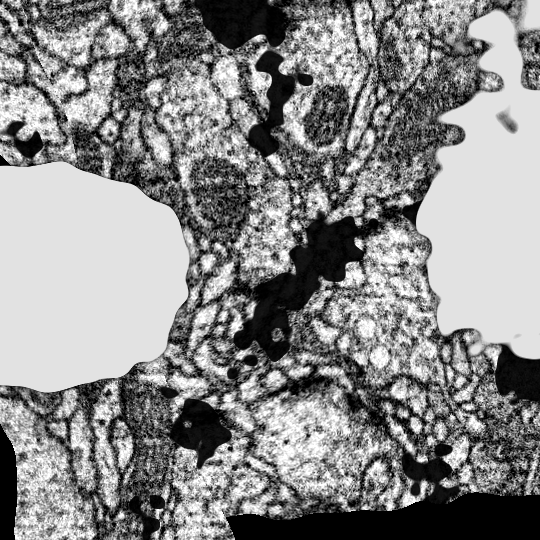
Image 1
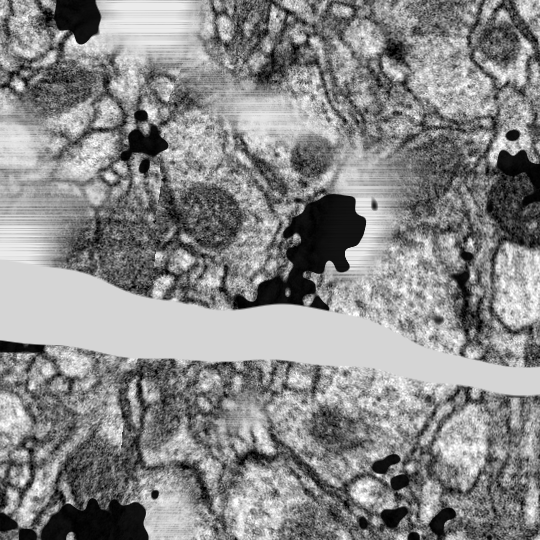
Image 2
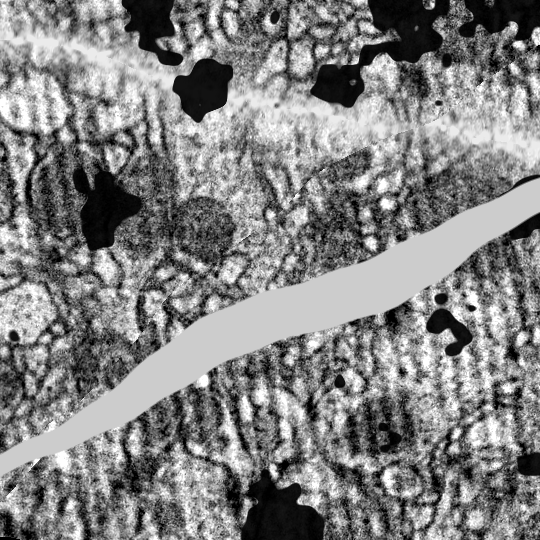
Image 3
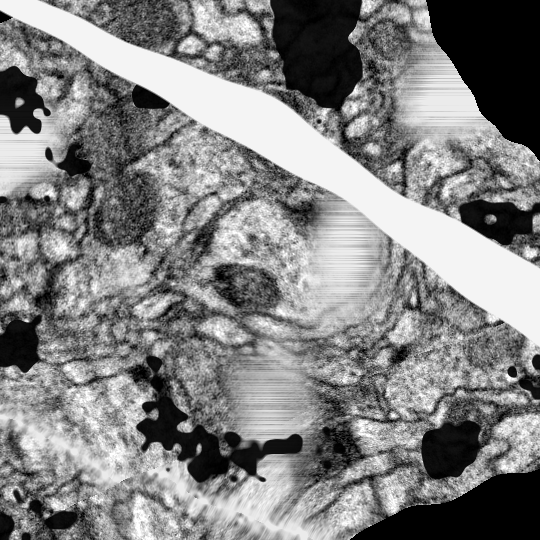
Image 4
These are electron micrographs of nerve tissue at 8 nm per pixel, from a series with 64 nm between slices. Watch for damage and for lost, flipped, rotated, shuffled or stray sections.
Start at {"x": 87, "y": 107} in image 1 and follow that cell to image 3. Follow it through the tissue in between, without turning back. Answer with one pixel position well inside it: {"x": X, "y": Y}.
{"x": 129, "y": 111}

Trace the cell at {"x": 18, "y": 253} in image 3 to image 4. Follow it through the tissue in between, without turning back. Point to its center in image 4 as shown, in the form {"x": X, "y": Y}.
{"x": 75, "y": 1}

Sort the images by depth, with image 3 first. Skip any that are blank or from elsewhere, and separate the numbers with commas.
3, 2, 4, 1

